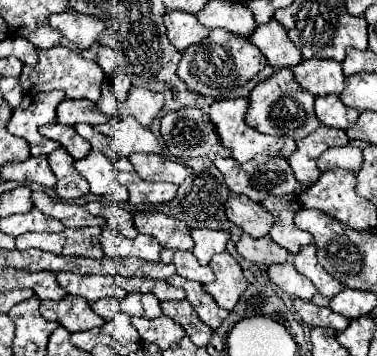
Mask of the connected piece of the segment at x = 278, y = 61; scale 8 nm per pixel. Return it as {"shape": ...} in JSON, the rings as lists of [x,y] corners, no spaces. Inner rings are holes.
{"shape":[[[270,19],[266,25],[258,25],[248,41],[262,51],[262,55],[274,69],[294,67],[302,61],[298,47],[288,39],[284,27],[274,19]]]}

